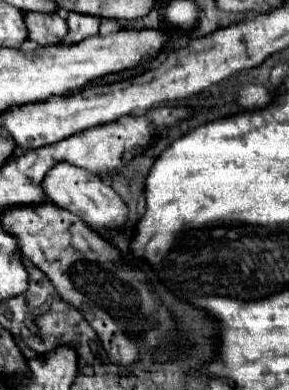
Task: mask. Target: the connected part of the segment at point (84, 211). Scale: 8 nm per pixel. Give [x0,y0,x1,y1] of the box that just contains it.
[41,161,127,227]

